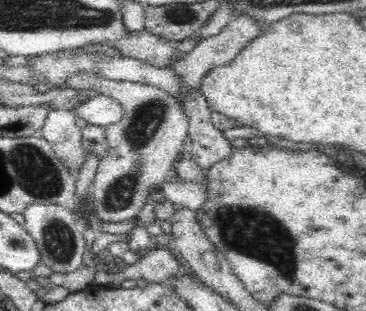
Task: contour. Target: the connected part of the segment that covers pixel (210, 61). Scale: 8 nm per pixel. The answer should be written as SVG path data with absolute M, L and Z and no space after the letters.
M246 17L231 18L226 27L212 37L200 40L200 43L185 55L174 67L196 88L212 67L222 66L240 52L240 49L259 33L260 27Z

